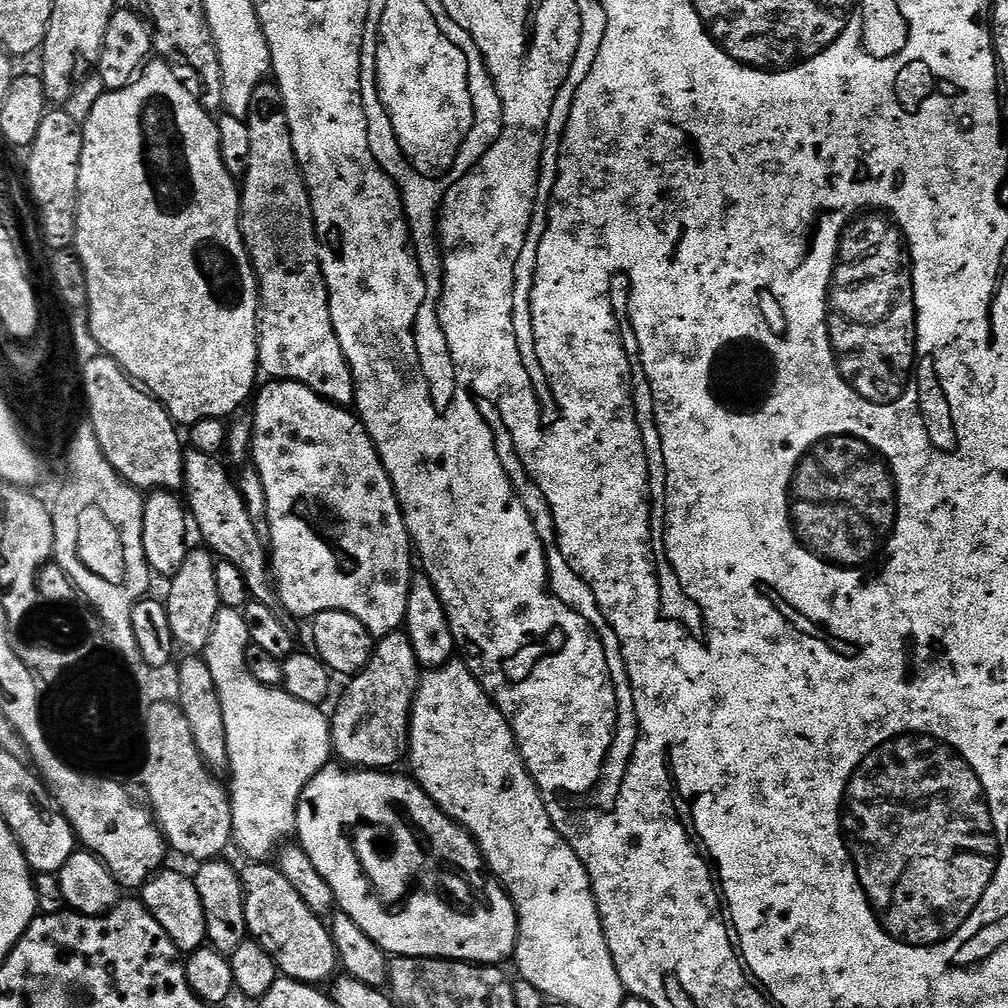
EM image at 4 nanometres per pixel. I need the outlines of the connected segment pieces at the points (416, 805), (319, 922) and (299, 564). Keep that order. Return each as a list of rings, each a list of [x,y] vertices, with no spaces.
[[[329,762],[321,772],[314,774],[302,790],[300,801],[296,807],[296,831],[298,843],[306,850],[310,862],[318,869],[318,874],[326,878],[326,886],[336,899],[335,907],[346,913],[363,932],[389,957],[394,956],[425,956],[426,958],[438,958],[439,960],[465,960],[468,964],[500,966],[503,960],[513,955],[516,951],[516,938],[518,929],[516,926],[516,908],[512,905],[512,899],[488,871],[484,856],[480,853],[480,845],[475,838],[466,831],[457,820],[451,820],[435,802],[416,783],[415,779],[407,775],[395,776],[392,770],[357,770],[351,766],[341,766],[336,762]]]
[[[252,862],[247,866],[248,869],[243,869],[242,879],[244,882],[244,913],[249,937],[263,946],[266,954],[274,958],[277,969],[291,980],[301,980],[303,984],[313,986],[323,985],[323,980],[331,981],[337,975],[338,961],[329,925],[321,917],[313,914],[310,906],[302,902],[302,898],[298,898],[294,886],[290,886],[290,882],[282,878],[279,868],[268,862]]]
[[[269,379],[267,383],[268,385],[264,389],[261,387],[254,396],[256,416],[251,417],[252,451],[250,456],[262,478],[262,486],[266,486],[266,506],[270,514],[270,567],[280,594],[280,608],[288,611],[292,616],[305,616],[305,618],[317,616],[326,610],[342,610],[346,614],[354,614],[354,618],[358,618],[358,622],[362,622],[362,626],[366,626],[366,630],[374,638],[397,631],[403,625],[406,614],[408,587],[414,575],[414,569],[412,569],[414,552],[410,547],[408,528],[404,525],[404,512],[400,508],[399,500],[396,499],[392,479],[388,476],[388,471],[384,469],[383,462],[380,461],[380,455],[376,452],[370,434],[360,423],[359,416],[353,414],[347,407],[331,404],[304,384],[293,380],[274,379]]]

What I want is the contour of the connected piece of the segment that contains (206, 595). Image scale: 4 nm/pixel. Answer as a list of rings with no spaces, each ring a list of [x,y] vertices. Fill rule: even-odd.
[[[199,546],[200,548],[193,547],[190,551],[185,556],[185,561],[182,562],[182,566],[179,567],[178,572],[176,576],[171,577],[170,583],[172,584],[168,588],[168,598],[166,597],[166,605],[167,605],[167,610],[169,614],[169,622],[170,622],[170,630],[173,631],[173,638],[175,640],[175,647],[177,649],[182,650],[182,648],[185,648],[186,651],[185,653],[188,654],[200,654],[203,653],[204,647],[207,646],[207,644],[210,642],[210,634],[214,632],[214,618],[218,614],[218,610],[220,609],[221,602],[220,599],[218,598],[218,585],[217,582],[214,578],[214,570],[216,569],[216,562],[217,562],[217,557],[213,555],[211,551],[207,547],[204,546]]]

